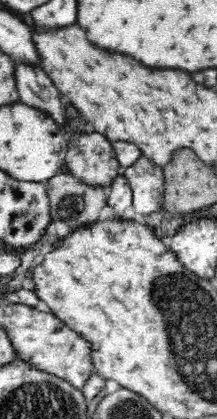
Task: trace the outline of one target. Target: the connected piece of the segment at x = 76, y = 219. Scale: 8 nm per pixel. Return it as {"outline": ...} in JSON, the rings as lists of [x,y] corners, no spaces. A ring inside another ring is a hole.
{"outline":[[[59,173],[50,178],[45,185],[54,221],[64,220],[74,229],[85,223],[98,221],[98,213],[105,206],[103,188],[88,186],[78,181],[71,173]]]}

